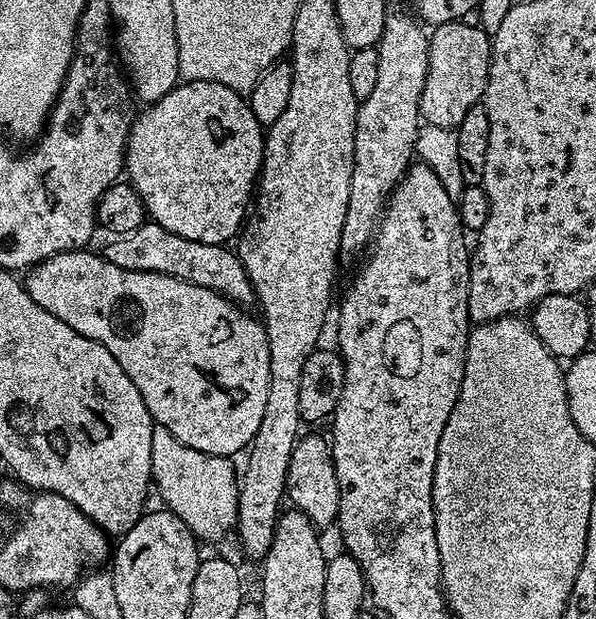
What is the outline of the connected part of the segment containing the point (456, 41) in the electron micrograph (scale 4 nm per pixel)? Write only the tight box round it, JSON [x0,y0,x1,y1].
[421,20,491,129]

